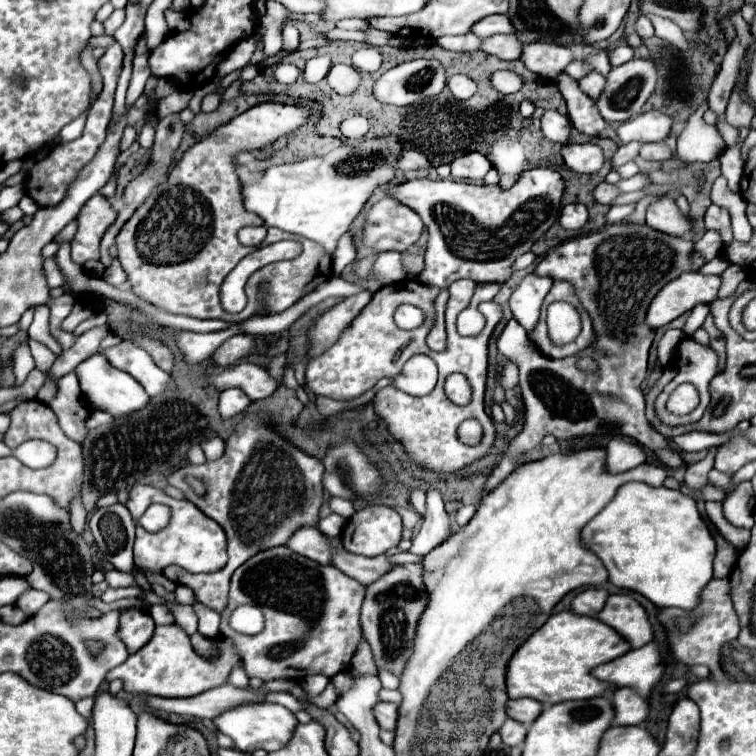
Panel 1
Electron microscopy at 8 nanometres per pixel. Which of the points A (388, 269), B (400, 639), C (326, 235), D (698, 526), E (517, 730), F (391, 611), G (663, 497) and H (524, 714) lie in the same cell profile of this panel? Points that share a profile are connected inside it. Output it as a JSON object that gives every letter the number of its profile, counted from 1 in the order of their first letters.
{"A":1,"B":2,"C":3,"D":4,"E":5,"F":2,"G":4,"H":6}

